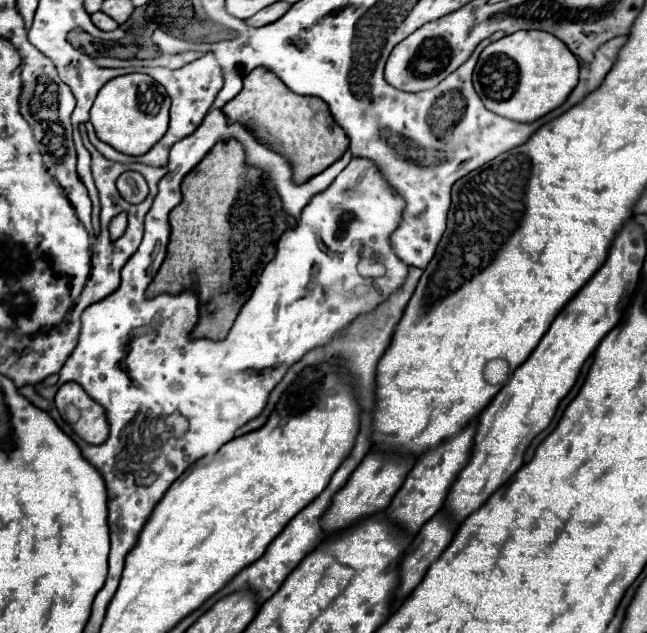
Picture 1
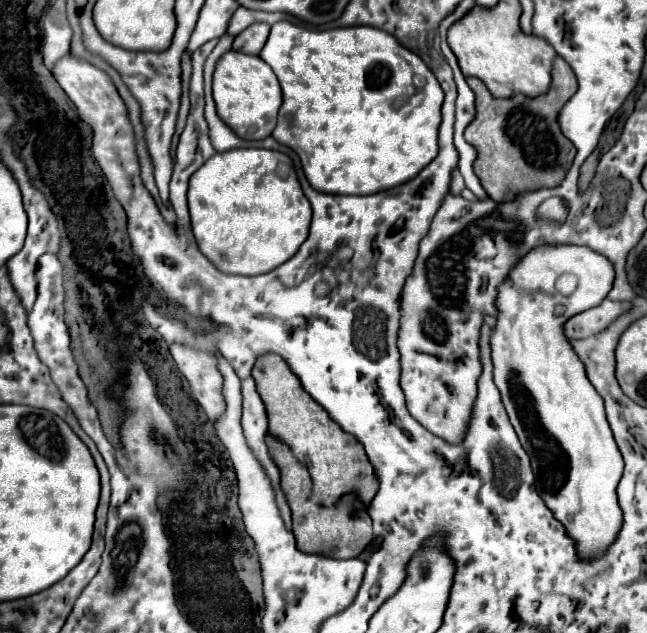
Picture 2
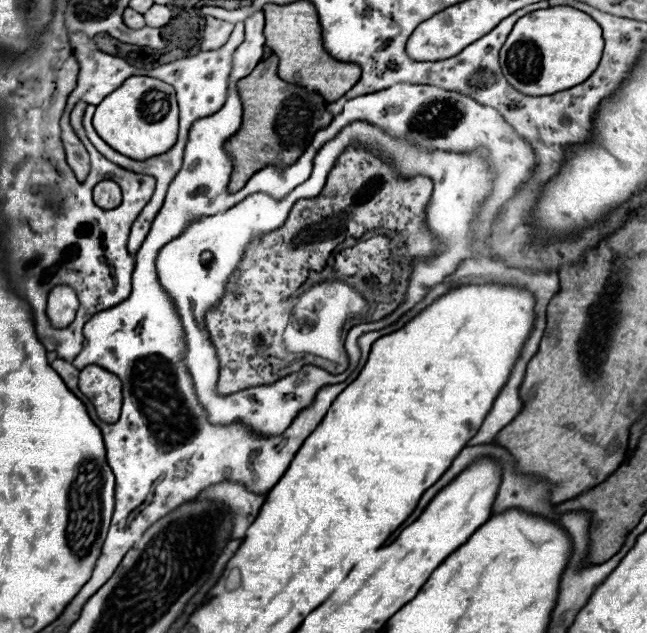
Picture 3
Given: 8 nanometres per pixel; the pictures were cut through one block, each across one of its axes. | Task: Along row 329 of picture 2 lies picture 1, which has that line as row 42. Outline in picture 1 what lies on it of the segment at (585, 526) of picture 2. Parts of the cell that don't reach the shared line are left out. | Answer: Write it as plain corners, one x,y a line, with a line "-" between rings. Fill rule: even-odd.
520,30
510,36
500,38
498,42
492,42
482,54
474,70
474,90
484,102
488,110
494,114
500,114
504,118
512,118
514,122
534,122
542,118
544,114
552,112
556,106
562,106
568,98
568,94
574,90
578,82
580,64
578,58
564,46
564,42
558,42
556,36
542,32
542,30
-
510,58
518,68
510,68

